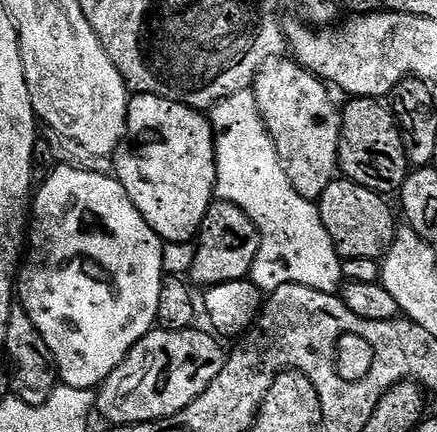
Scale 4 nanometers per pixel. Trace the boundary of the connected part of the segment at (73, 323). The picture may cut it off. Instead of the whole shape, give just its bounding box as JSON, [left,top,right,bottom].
[17,164,165,390]

